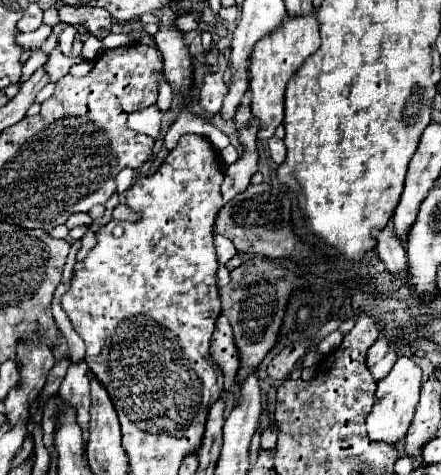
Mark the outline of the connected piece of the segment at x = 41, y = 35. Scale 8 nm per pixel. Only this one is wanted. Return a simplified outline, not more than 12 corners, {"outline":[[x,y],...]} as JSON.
{"outline":[[42,24],[36,32],[20,34],[16,42],[22,48],[40,48],[52,28]]}

